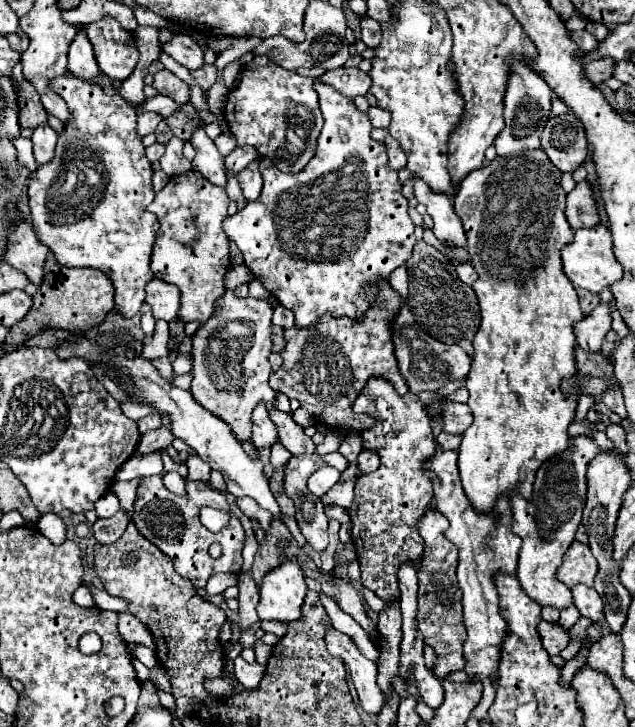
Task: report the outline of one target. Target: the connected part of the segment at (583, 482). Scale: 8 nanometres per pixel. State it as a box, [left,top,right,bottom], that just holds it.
[511,436,597,608]

